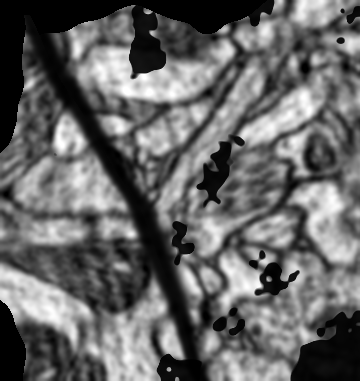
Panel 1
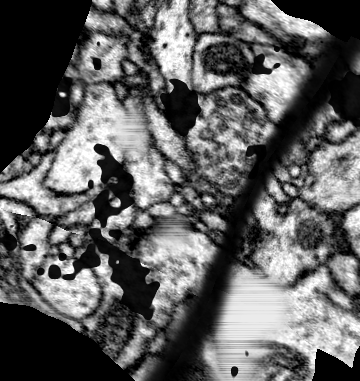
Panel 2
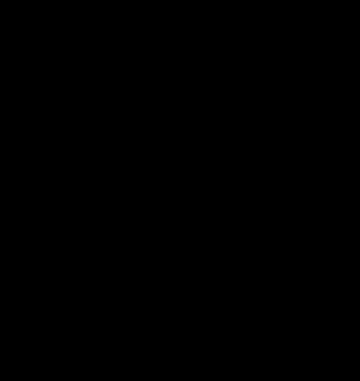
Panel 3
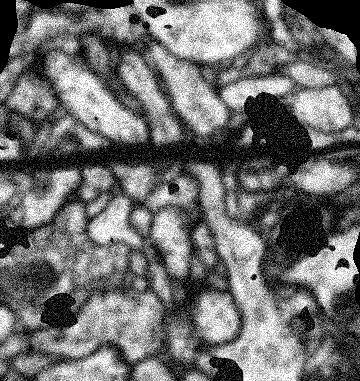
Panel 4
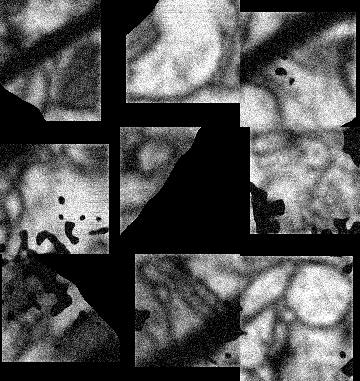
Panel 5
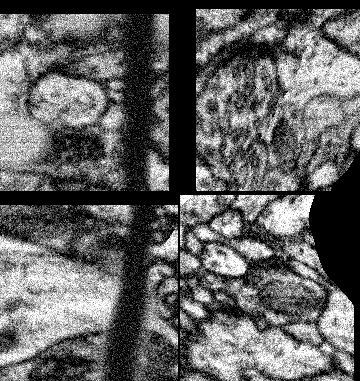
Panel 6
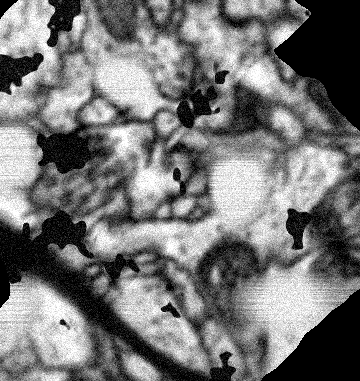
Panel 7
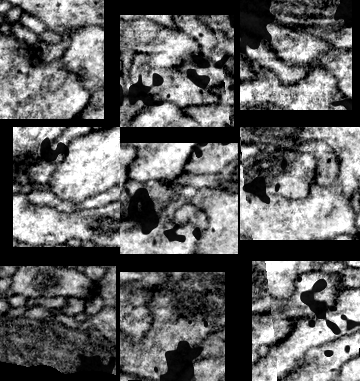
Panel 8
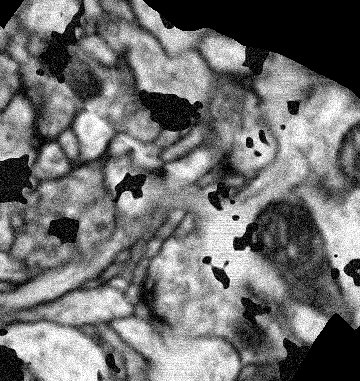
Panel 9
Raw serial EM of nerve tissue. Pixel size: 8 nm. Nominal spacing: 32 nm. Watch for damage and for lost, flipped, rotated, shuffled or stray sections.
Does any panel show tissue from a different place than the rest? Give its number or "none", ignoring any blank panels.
8

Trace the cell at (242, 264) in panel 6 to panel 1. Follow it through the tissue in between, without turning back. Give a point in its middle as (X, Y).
(246, 282)

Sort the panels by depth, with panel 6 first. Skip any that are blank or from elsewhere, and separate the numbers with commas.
6, 5, 2, 9, 4, 1, 7

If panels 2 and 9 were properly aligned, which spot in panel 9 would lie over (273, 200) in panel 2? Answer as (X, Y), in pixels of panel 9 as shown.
(194, 149)

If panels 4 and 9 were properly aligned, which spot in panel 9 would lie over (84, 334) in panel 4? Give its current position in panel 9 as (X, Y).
(148, 57)

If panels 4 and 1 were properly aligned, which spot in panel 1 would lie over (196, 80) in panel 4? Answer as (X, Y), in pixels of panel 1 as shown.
(165, 118)

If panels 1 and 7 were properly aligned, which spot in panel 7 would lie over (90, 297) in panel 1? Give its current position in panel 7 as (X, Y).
(257, 276)

